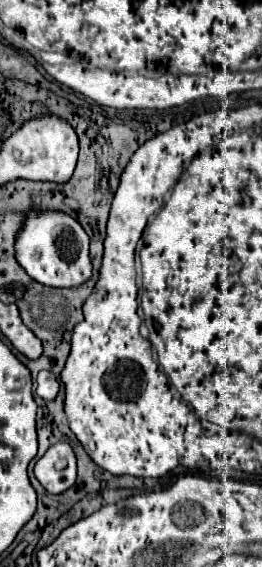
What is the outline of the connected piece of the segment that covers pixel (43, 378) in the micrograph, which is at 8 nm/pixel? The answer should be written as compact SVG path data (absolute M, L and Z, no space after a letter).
M40 371L36 381L38 381L36 393L38 393L42 399L50 401L50 399L54 399L54 397L58 395L58 391L60 391L60 383L56 381L56 377L54 377L50 371Z

